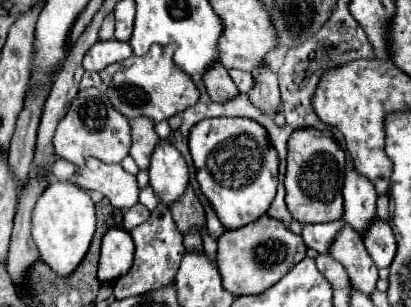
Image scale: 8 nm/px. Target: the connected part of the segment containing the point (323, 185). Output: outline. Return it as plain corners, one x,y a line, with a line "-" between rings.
296,129
288,139
286,155
286,205
296,221
306,223
328,223
342,217
342,187
344,187
344,151
336,143
332,131
318,129

